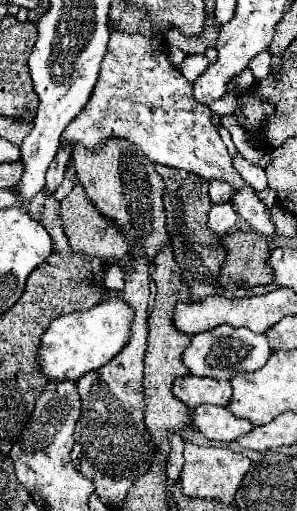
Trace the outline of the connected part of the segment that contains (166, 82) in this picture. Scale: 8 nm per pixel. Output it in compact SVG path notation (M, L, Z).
M111 31L97 85L87 105L63 131L63 143L81 143L89 149L97 149L109 137L125 137L151 157L153 163L193 171L207 181L229 181L237 191L233 197L237 211L257 233L275 237L267 207L233 169L227 147L221 141L217 127L211 123L209 107L195 101L193 83L189 83L177 67L171 67L167 41L159 33L155 35L157 37L145 37L141 33Z

